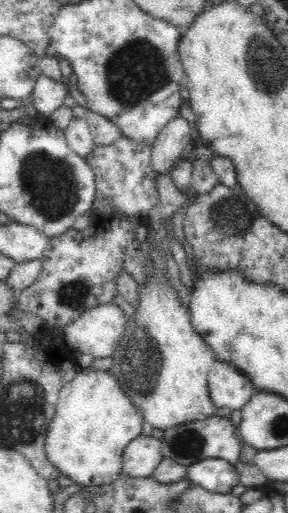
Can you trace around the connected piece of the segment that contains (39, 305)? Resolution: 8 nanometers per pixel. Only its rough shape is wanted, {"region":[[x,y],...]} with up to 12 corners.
{"region":[[150,144],[96,145],[87,229],[48,240],[21,310],[64,328],[114,303],[158,204]]}

